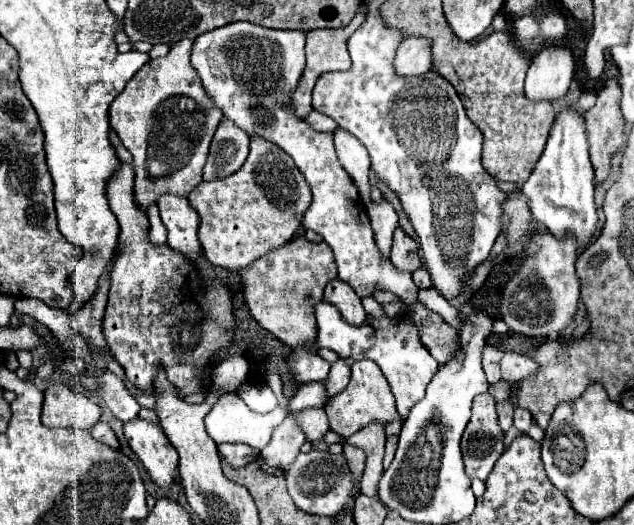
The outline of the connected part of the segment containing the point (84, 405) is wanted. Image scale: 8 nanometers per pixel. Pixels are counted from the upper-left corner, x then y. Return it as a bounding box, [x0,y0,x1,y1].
[41,384,101,430]

